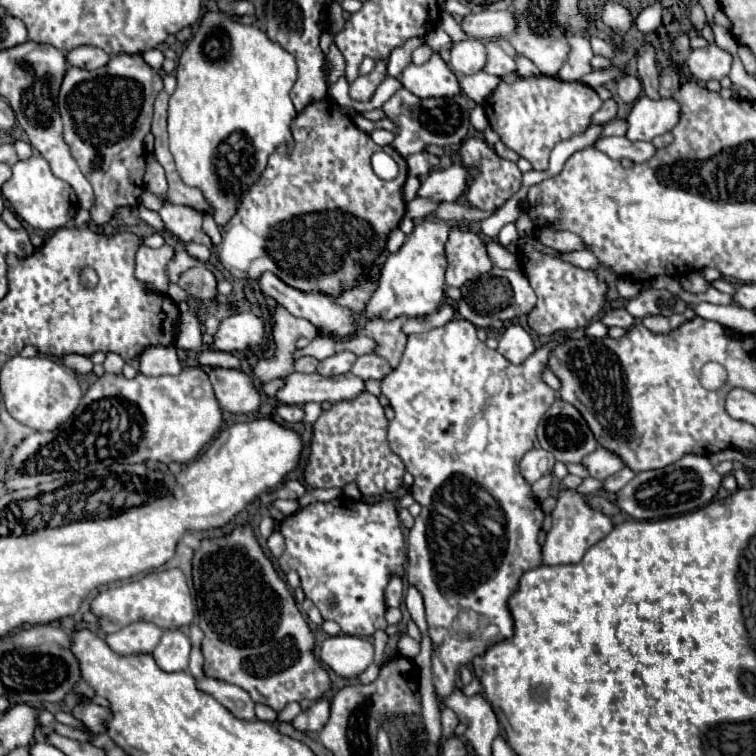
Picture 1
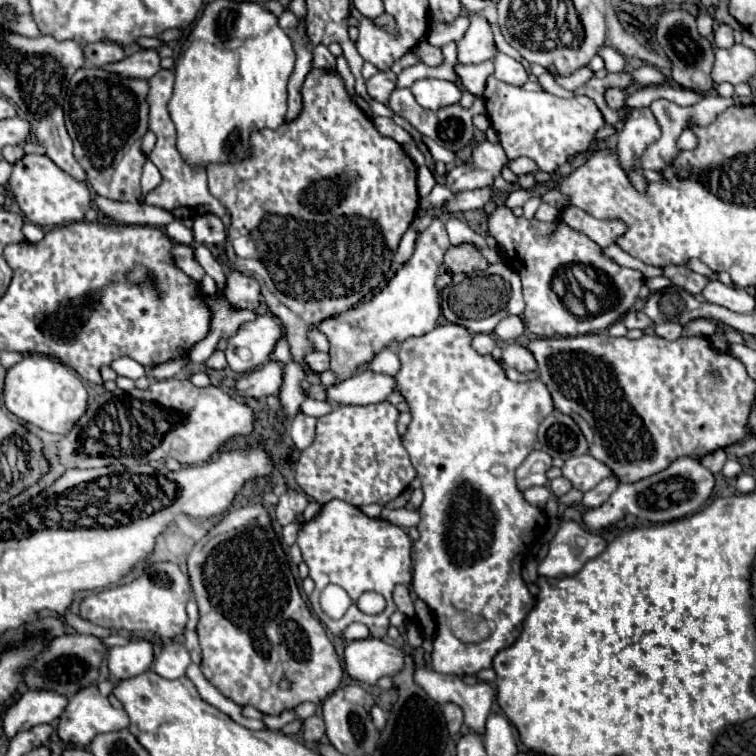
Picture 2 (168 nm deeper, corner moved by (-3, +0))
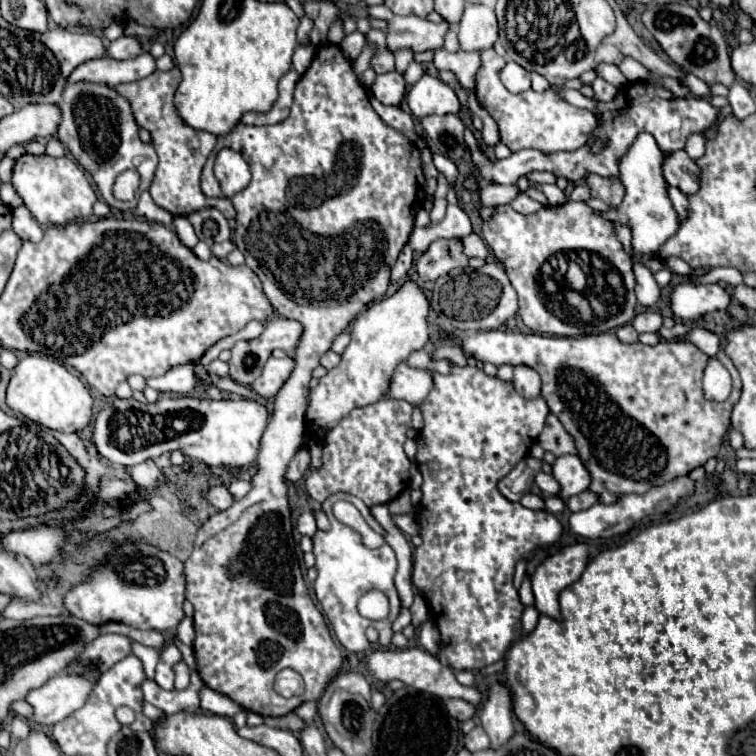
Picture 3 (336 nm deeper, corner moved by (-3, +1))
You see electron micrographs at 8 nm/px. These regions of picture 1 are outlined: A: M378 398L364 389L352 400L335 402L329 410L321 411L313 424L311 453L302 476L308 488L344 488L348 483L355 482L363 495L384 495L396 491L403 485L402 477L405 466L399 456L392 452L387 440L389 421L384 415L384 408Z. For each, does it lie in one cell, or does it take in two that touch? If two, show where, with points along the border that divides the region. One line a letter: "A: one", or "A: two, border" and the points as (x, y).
A: one

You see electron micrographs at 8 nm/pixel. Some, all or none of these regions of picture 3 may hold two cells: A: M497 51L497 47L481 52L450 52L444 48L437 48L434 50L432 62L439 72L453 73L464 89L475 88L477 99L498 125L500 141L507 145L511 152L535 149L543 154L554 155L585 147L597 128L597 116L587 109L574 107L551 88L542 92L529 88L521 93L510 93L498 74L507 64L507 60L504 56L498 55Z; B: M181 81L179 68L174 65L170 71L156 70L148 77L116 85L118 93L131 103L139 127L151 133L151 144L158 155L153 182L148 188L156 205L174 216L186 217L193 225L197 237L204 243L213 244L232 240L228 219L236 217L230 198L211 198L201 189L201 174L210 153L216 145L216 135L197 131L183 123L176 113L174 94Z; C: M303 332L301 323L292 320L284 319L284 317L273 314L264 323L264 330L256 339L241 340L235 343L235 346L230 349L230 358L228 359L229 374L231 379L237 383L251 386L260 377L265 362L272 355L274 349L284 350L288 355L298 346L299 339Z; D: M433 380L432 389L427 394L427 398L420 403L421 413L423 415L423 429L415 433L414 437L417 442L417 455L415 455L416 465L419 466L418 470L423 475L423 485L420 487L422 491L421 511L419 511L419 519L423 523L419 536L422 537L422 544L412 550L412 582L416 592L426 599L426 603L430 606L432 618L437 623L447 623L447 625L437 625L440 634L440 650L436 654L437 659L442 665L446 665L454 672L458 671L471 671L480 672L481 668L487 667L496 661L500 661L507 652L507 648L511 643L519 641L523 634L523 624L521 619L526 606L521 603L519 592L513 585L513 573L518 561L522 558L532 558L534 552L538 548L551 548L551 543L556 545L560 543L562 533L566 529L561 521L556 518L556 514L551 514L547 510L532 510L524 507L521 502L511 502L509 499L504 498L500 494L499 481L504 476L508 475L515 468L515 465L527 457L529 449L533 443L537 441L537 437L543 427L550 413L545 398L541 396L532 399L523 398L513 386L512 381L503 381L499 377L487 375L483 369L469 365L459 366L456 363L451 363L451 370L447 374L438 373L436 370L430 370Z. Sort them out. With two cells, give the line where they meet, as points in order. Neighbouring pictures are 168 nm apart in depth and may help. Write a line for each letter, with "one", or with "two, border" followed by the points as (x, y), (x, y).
A: two, border (480, 52), (481, 64), (474, 76), (474, 87)
B: two, border (187, 216), (198, 208), (214, 207), (227, 220)
C: one
D: one

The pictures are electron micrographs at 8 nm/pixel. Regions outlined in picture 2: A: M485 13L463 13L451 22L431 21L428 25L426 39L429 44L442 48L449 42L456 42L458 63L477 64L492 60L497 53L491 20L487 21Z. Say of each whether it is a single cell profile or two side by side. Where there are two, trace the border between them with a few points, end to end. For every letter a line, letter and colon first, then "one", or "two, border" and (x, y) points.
A: two, border (468, 14), (466, 29), (456, 43)

